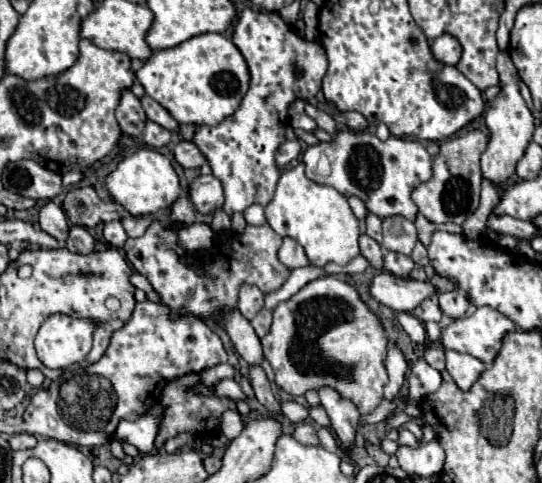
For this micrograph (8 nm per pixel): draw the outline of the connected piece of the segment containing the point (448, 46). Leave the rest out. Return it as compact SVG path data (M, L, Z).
M438 37L430 43L430 49L432 49L432 55L436 61L440 61L442 65L456 65L458 59L460 59L460 43L454 39L454 37Z

